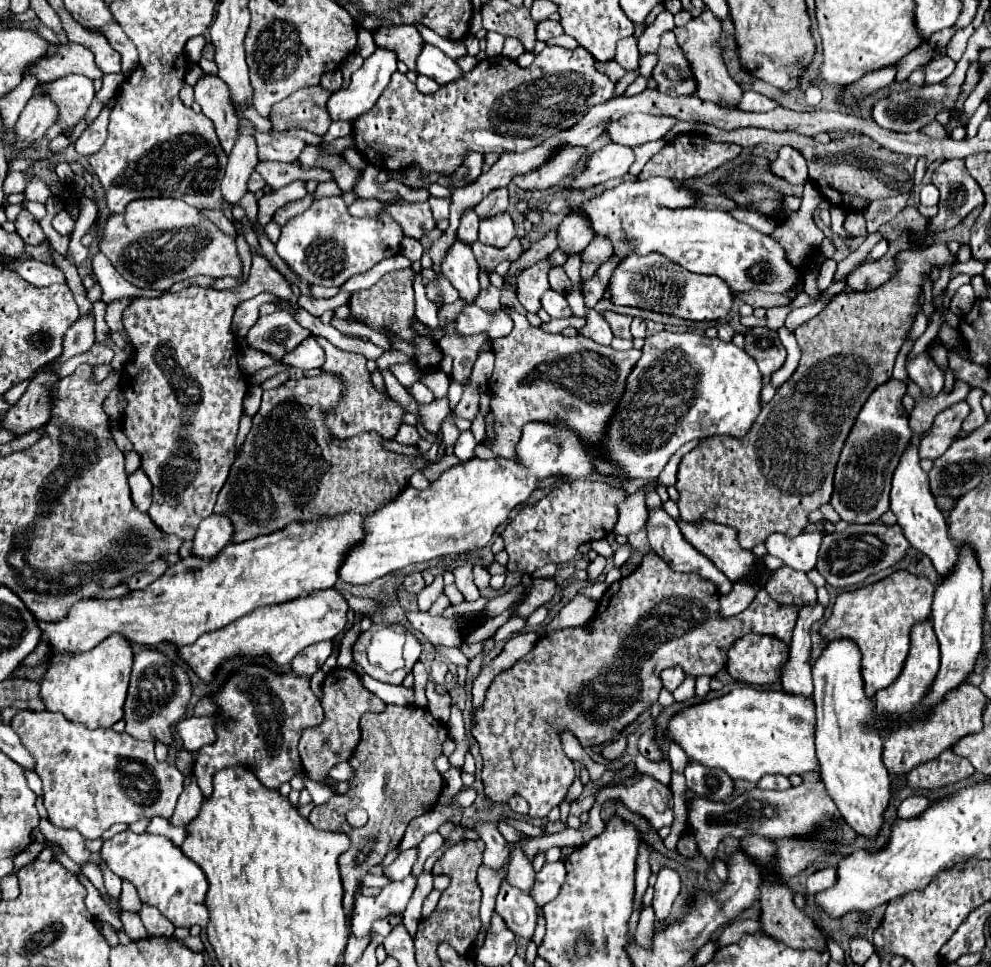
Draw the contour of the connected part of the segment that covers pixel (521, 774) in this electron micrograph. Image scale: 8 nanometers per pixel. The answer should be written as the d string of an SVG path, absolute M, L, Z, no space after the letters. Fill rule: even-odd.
M649 551L629 577L615 581L605 591L589 627L567 627L541 635L523 659L493 679L483 705L479 709L471 709L471 735L475 737L483 757L481 781L485 797L491 803L507 805L513 795L521 795L531 805L533 819L547 817L547 813L565 799L575 779L575 765L561 747L563 731L573 733L583 747L611 741L657 701L661 689L659 673L663 669L685 667L685 675L695 679L701 675L713 677L725 667L727 651L737 639L755 633L777 637L789 645L795 621L797 607L781 607L765 589L757 591L745 611L729 619L721 619L719 591L709 583L709 579L693 573L677 573L669 569L661 557ZM625 645L635 645L635 653L629 653Z

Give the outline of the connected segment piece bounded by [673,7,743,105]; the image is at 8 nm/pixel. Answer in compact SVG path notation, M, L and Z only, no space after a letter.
M705 7L705 13L697 19L691 19L687 25L683 27L675 27L673 29L677 43L681 45L683 53L687 55L689 63L691 63L691 71L697 79L697 97L703 101L713 101L717 103L719 99L725 101L727 105L735 105L741 99L741 87L729 77L727 67L721 59L721 49L719 49L719 33L721 33L721 23L715 19L715 15Z

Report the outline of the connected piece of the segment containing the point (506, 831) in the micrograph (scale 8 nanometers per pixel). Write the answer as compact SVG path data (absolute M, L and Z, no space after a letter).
M504 822L498 824L498 830L510 844L517 843L524 836L524 833Z

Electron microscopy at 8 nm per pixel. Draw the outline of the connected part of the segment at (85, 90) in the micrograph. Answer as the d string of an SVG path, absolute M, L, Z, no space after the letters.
M67 75L65 79L55 79L47 85L41 85L41 91L47 93L59 107L57 121L45 133L45 139L49 141L59 135L67 135L67 131L83 119L95 95L93 81L83 75Z

